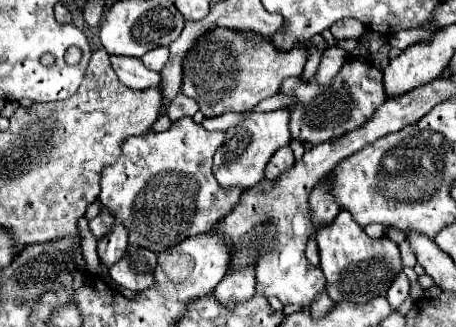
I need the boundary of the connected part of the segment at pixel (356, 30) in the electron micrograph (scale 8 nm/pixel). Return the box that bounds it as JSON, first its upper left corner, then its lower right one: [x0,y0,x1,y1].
[330,19,366,39]

